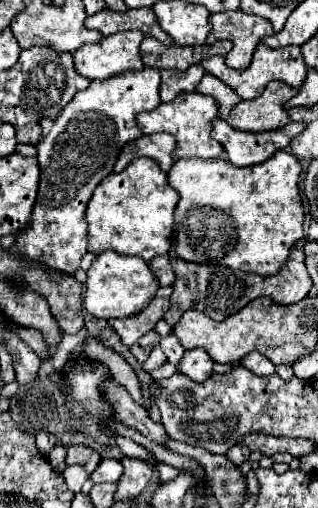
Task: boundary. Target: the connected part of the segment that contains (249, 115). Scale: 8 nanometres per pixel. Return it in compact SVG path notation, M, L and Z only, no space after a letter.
M269 82L265 92L253 100L241 100L229 114L227 122L245 132L269 132L289 122L283 104L297 94L297 88L285 82Z

